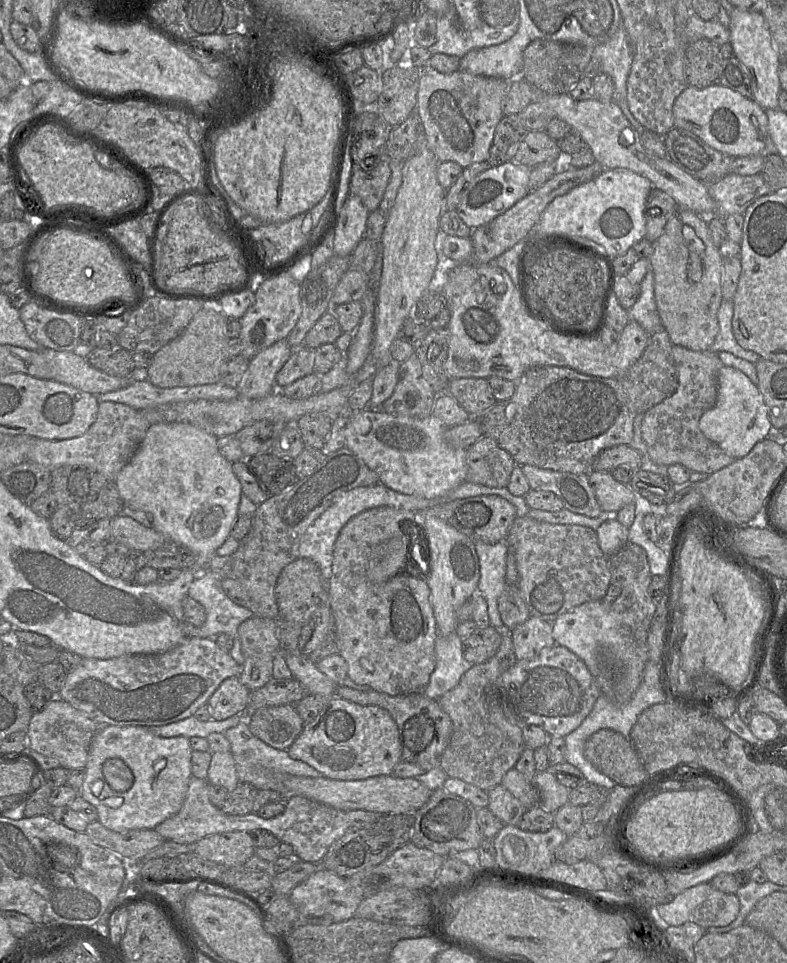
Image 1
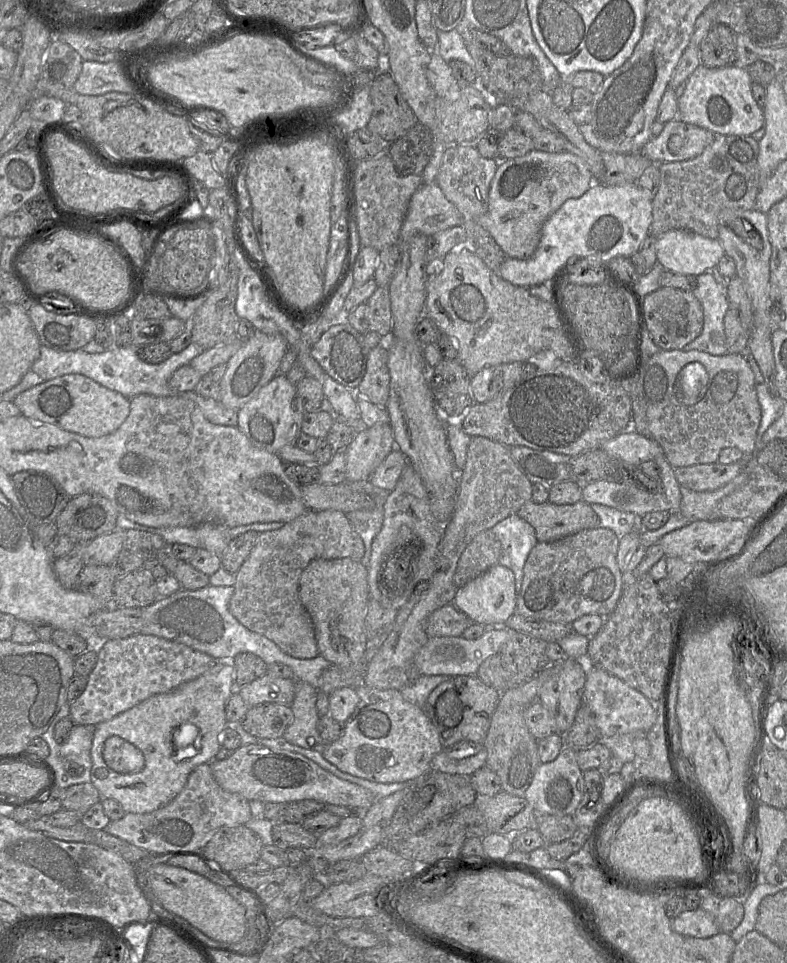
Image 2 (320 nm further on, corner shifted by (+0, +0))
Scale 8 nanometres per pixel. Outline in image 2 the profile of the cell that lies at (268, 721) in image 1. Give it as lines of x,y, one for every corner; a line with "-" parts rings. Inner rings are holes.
296,681
295,696
291,704
293,721
285,730
286,741
310,750
321,750
321,738
318,732
319,714
317,712
318,689
312,685

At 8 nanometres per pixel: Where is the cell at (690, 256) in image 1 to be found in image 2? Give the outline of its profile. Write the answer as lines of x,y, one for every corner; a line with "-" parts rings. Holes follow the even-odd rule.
700,65
687,79
686,88
678,98
676,119
707,129
717,136
752,136
765,124
763,109
752,94
752,83
747,69
740,65
722,68

